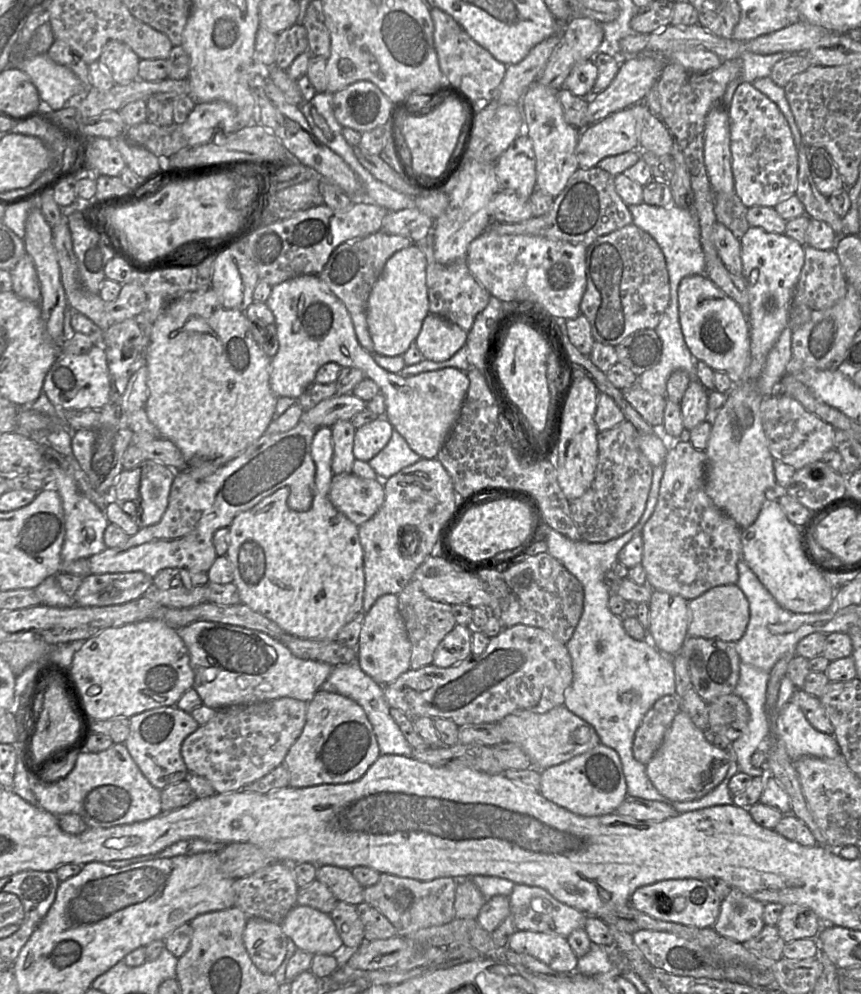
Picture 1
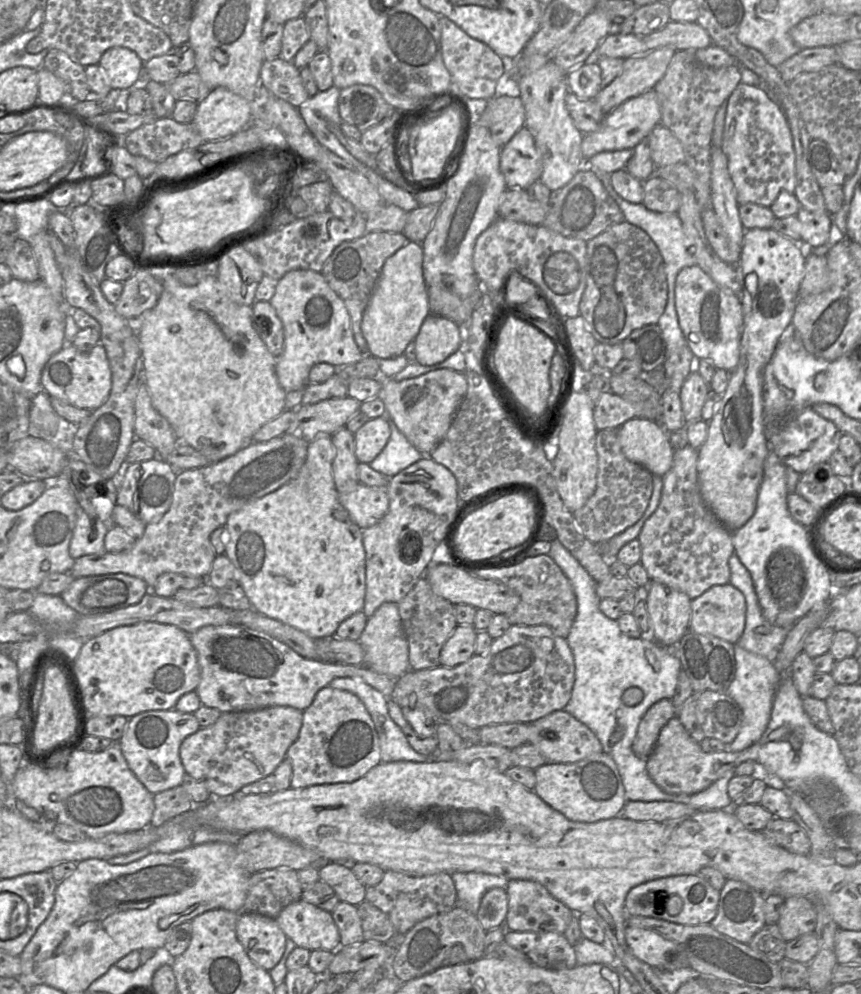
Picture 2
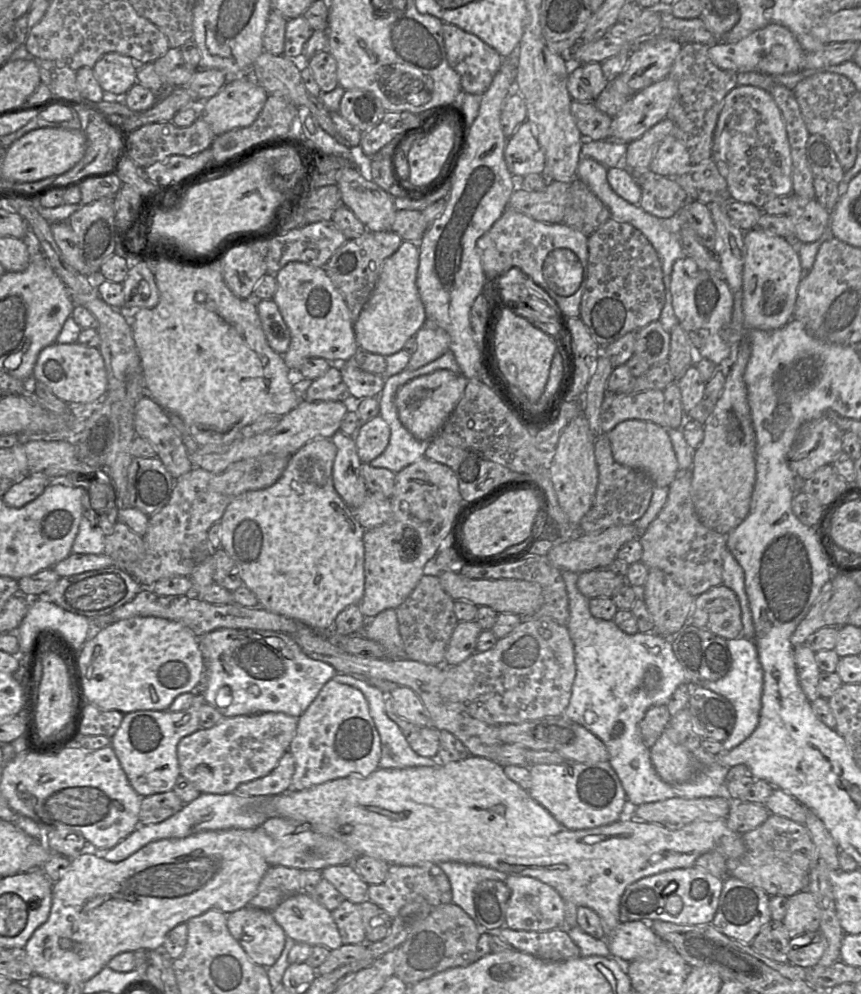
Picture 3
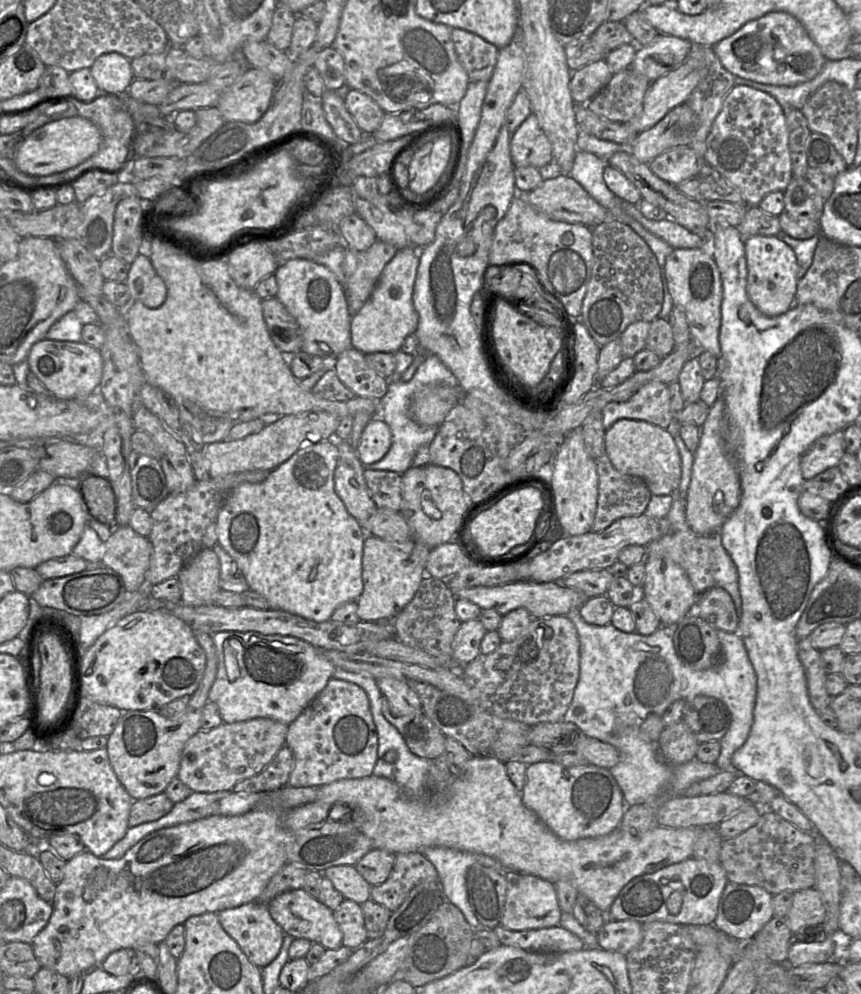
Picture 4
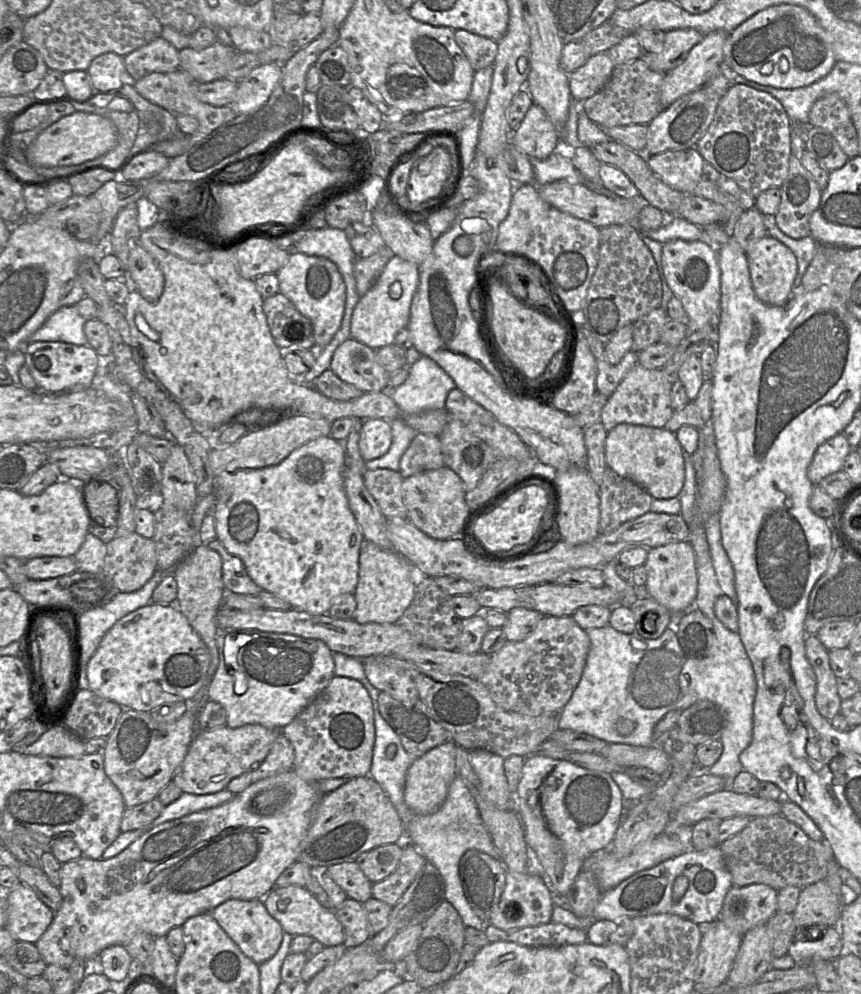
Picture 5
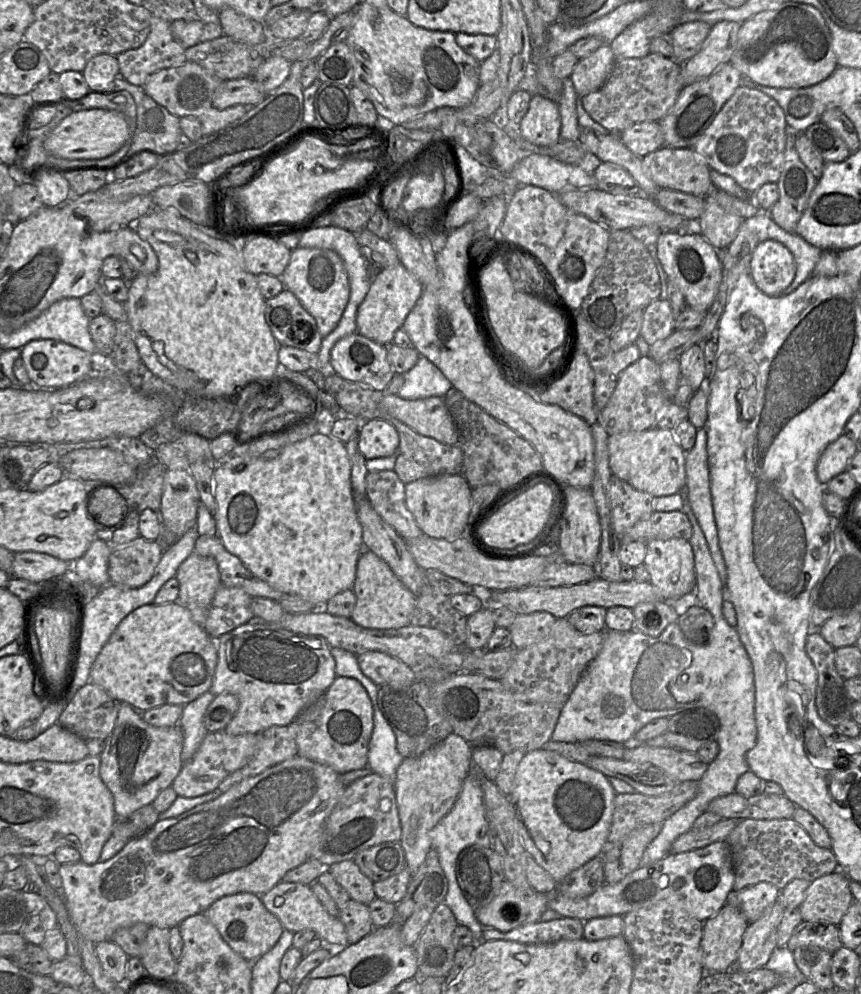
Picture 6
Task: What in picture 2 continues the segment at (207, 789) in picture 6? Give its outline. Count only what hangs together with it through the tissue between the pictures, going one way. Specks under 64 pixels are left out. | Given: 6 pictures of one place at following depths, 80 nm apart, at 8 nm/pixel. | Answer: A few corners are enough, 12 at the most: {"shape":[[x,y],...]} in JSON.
{"shape":[[289,706],[223,712],[180,745],[213,798],[275,771],[302,726]]}

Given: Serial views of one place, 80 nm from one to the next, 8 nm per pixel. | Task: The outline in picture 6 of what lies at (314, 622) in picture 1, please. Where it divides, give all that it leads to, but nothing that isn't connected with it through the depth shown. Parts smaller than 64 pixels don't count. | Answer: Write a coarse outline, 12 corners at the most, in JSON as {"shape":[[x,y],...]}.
{"shape":[[345,443],[217,463],[217,535],[321,607],[362,526]]}

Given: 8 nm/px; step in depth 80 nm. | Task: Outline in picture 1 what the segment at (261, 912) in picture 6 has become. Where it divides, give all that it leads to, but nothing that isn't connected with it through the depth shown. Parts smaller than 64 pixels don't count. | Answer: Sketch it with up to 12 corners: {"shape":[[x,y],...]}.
{"shape":[[249,917],[243,943],[274,974],[287,951],[280,924]]}

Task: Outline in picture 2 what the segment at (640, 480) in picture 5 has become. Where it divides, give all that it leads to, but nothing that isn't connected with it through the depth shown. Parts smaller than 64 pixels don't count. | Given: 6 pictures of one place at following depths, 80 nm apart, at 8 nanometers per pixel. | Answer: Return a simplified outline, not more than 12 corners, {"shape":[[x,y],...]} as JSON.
{"shape":[[660,421],[618,428],[627,459],[663,477],[674,449]]}

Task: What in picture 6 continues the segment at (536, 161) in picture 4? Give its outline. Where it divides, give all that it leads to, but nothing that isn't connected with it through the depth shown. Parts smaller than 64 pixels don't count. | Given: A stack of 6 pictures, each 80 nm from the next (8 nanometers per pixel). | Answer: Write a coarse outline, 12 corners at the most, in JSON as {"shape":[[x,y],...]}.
{"shape":[[532,95],[521,137],[538,147],[560,138],[558,104]]}

